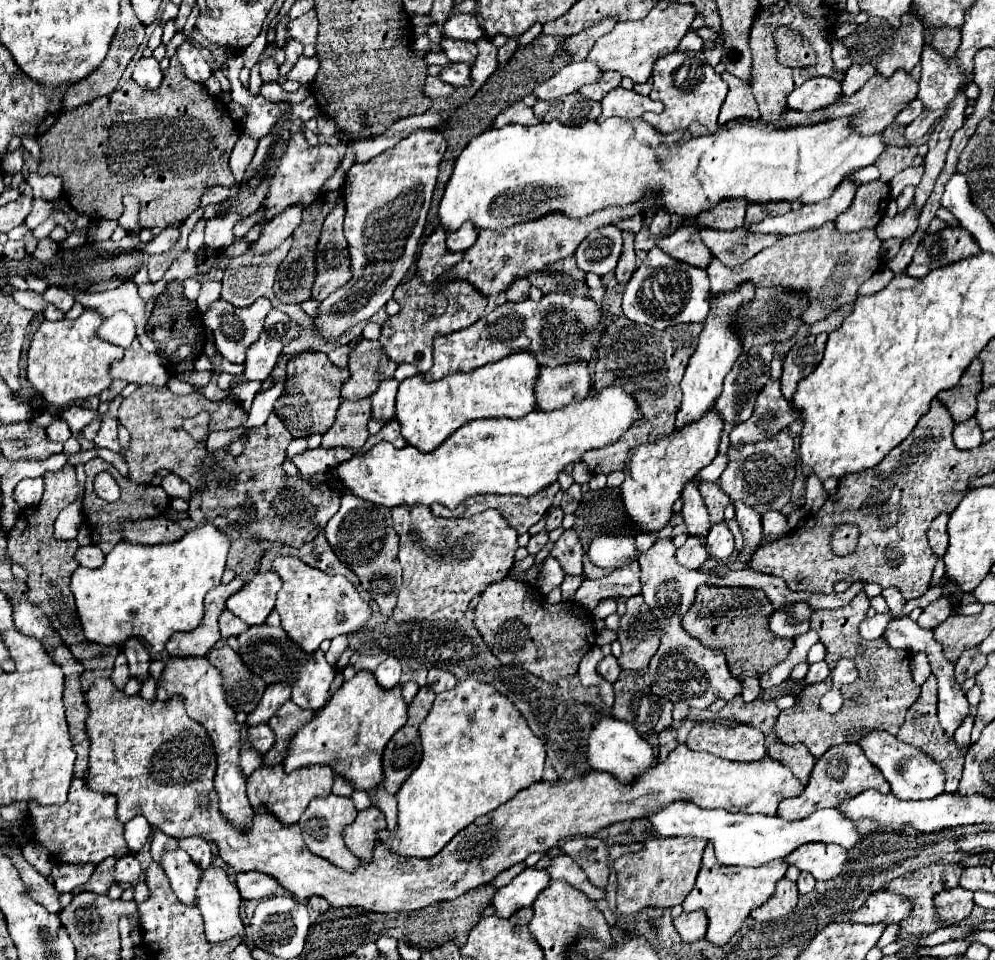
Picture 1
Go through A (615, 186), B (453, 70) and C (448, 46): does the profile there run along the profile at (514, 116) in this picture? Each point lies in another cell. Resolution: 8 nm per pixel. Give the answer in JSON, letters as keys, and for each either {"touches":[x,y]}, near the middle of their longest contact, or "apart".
{"A":{"touches":[515,123]},"B":"apart","C":"apart"}

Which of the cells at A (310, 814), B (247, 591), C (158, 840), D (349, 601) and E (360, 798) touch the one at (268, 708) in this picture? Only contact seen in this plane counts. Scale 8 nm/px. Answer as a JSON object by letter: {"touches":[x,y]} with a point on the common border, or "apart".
{"A":"apart","B":"apart","C":"apart","D":"apart","E":"apart"}

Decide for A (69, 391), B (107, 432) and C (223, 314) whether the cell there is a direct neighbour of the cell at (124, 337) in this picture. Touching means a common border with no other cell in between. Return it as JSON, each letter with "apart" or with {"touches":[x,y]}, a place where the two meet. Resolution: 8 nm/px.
{"A":{"touches":[106,339]},"B":"apart","C":"apart"}

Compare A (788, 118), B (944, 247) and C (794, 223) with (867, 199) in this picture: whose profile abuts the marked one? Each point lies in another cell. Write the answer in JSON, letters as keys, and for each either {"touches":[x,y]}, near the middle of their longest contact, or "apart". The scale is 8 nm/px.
{"A":"apart","B":"apart","C":{"touches":[849,205]}}

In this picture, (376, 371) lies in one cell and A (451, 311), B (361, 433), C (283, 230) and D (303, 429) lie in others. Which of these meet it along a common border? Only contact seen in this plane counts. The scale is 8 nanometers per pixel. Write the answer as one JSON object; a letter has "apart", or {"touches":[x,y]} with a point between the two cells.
{"A":{"touches":[386,353]},"B":{"touches":[355,399]},"C":"apart","D":{"touches":[344,381]}}

